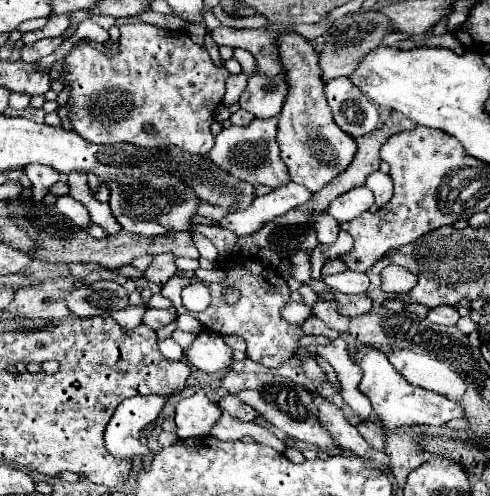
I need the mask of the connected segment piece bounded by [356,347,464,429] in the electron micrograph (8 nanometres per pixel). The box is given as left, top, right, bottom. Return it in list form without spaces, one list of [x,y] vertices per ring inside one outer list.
[[[364,347],[362,349],[362,361],[360,361],[360,351],[356,353],[356,361],[358,365],[362,363],[362,381],[360,381],[360,391],[370,399],[372,403],[372,409],[376,413],[376,417],[380,419],[380,423],[386,427],[386,429],[398,429],[402,425],[416,425],[416,423],[424,423],[424,425],[444,425],[448,423],[450,419],[458,419],[464,415],[464,409],[438,395],[438,393],[432,393],[432,391],[426,391],[422,387],[416,387],[416,385],[410,385],[386,359],[384,353],[380,353],[378,349],[374,347]]]

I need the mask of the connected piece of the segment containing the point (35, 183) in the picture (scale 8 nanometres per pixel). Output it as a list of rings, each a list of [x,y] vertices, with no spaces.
[[[28,165],[24,167],[26,175],[32,184],[32,199],[41,201],[48,193],[50,185],[58,181],[58,173],[46,165]]]

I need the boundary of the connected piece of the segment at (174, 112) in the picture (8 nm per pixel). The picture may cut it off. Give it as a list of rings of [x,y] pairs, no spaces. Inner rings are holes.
[[[124,25],[118,53],[108,57],[86,41],[76,43],[72,53],[64,59],[60,81],[70,87],[70,97],[66,105],[70,107],[72,129],[90,143],[114,145],[114,143],[134,143],[148,149],[160,149],[176,145],[188,149],[190,153],[206,155],[214,147],[214,135],[210,125],[214,121],[214,111],[224,97],[224,81],[228,71],[216,67],[204,45],[196,45],[186,31],[170,31],[156,25]],[[144,125],[152,125],[156,133],[146,133]]]

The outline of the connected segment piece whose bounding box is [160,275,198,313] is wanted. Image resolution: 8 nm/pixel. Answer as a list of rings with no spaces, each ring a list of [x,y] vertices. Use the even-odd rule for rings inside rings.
[[[174,275],[174,277],[162,287],[160,293],[172,301],[172,305],[178,309],[178,313],[186,313],[186,307],[182,305],[182,297],[180,297],[180,293],[182,293],[182,289],[184,289],[186,285],[190,285],[190,283],[194,283],[194,281],[198,281],[198,279],[196,279],[196,277],[192,277],[192,279],[184,279],[184,277]]]

